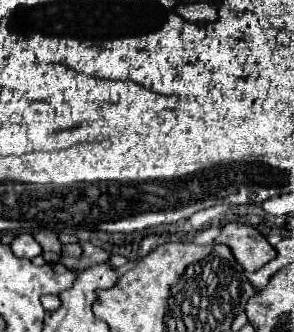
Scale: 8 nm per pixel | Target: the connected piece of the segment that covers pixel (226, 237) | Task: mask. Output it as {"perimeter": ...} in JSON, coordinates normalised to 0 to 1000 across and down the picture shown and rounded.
{"perimeter":[[[769,672],[735,714],[735,732],[776,738],[796,756],[796,780],[844,822],[878,816],[891,798],[939,774],[939,750],[864,684],[844,678]]]}

